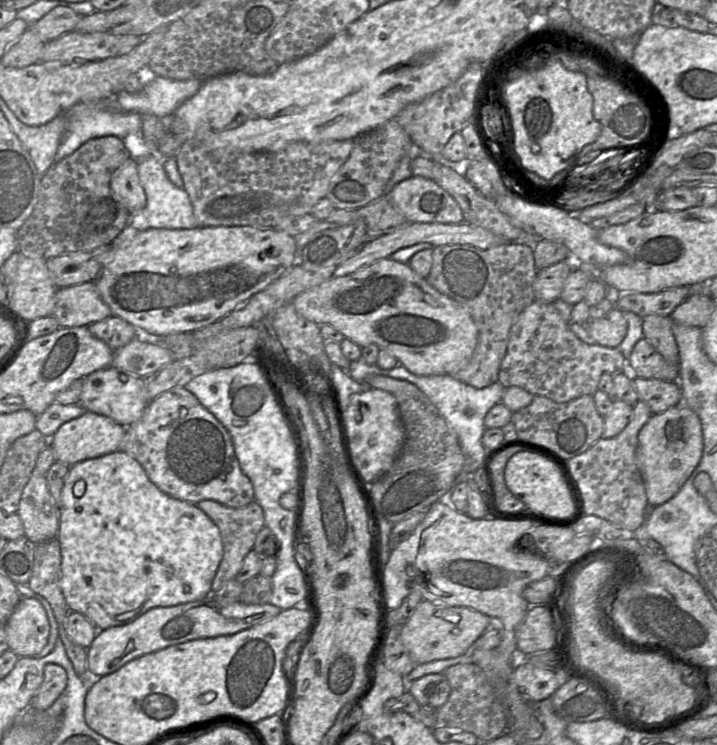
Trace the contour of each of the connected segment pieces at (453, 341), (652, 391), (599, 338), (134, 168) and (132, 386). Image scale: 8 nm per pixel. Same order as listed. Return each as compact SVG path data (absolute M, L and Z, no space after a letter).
M391 257L380 259L349 275L331 278L299 294L292 304L305 319L318 325L332 325L360 347L376 344L388 350L399 364L418 376L457 372L468 364L478 342L476 324L460 303L435 289L409 263L401 263Z
M636 377L633 385L639 400L647 404L652 414L682 404L682 392L678 382Z
M614 307L605 316L596 320L589 320L586 329L595 344L608 348L618 348L624 340L628 323L623 311Z
M130 157L113 173L110 188L115 198L131 213L146 206L146 194L139 180L137 160Z
M112 366L96 370L82 377L82 379L84 379L84 382L80 401L77 404L70 405L81 405L87 411L110 417L124 427L129 427L137 422L149 403L144 379L122 372Z

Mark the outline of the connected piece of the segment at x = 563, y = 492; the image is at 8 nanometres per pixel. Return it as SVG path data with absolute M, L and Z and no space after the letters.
M529 452L514 454L507 462L504 479L509 491L531 511L556 518L568 518L573 511L573 504L564 479L551 461Z

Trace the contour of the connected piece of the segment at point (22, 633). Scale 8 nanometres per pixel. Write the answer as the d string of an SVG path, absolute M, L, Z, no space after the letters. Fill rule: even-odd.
M21 598L5 623L9 649L19 657L34 657L47 644L50 623L35 598Z

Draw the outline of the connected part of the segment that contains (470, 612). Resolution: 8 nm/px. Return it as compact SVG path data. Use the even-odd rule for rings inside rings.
M422 600L402 626L401 639L412 659L419 665L469 653L475 642L491 625L490 617L471 608L440 605Z

